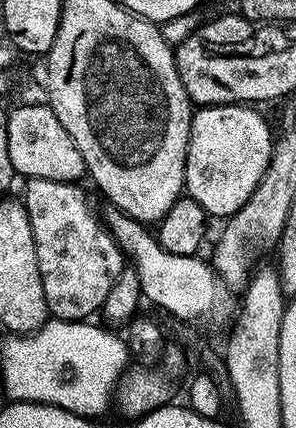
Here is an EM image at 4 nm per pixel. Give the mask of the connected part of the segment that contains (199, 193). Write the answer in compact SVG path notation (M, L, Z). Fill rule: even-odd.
M252 105L200 107L193 114L184 166L184 191L210 217L231 217L250 201L268 171L274 131Z

